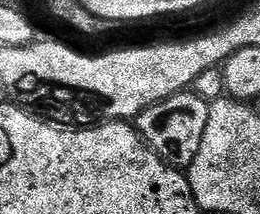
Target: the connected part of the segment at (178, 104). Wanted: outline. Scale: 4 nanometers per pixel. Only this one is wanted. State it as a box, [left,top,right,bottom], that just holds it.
[132,91,209,170]

